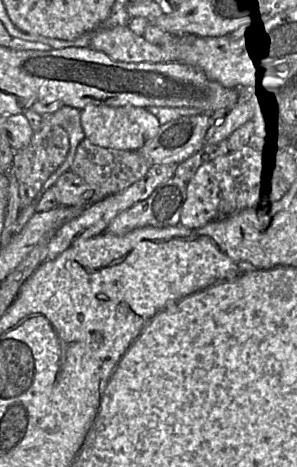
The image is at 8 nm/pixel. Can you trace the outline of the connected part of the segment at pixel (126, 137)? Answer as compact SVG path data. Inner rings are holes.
M89 104L81 109L80 120L85 137L93 144L127 151L140 149L158 133L161 126L158 118L146 108L134 106L111 107Z

